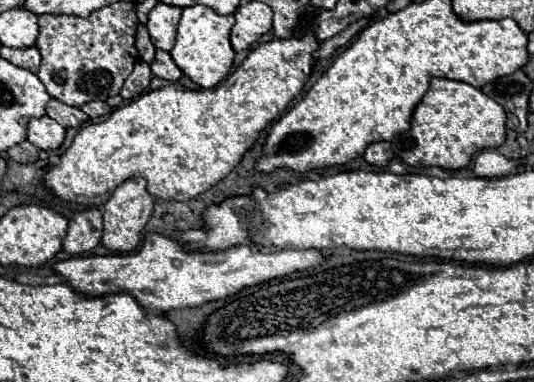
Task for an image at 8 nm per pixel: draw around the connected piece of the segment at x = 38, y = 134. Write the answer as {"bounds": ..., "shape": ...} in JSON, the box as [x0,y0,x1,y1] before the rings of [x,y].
{"bounds":[27,117,65,149],"shape":[[[39,117],[29,121],[27,141],[31,141],[37,149],[57,149],[65,139],[65,127],[61,127],[51,117]]]}

